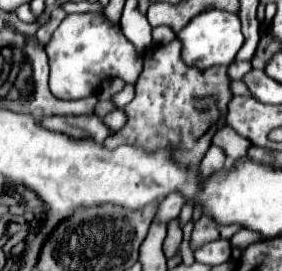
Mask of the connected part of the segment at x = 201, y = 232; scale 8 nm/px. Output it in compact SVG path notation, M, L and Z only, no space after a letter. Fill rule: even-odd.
M200 218L192 230L192 248L198 248L198 246L218 240L218 238L232 238L232 234L238 230L240 228L222 228L220 224L210 224L210 220Z

